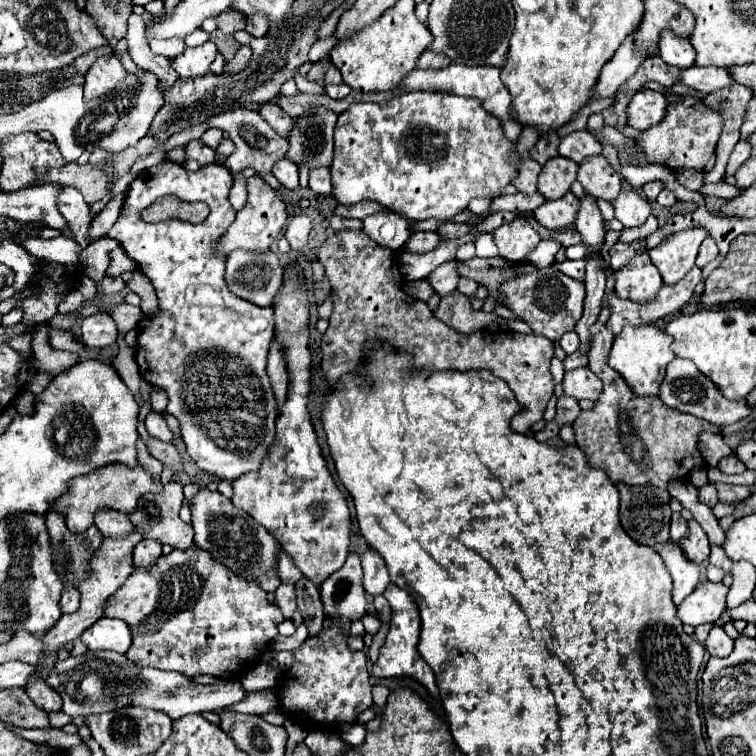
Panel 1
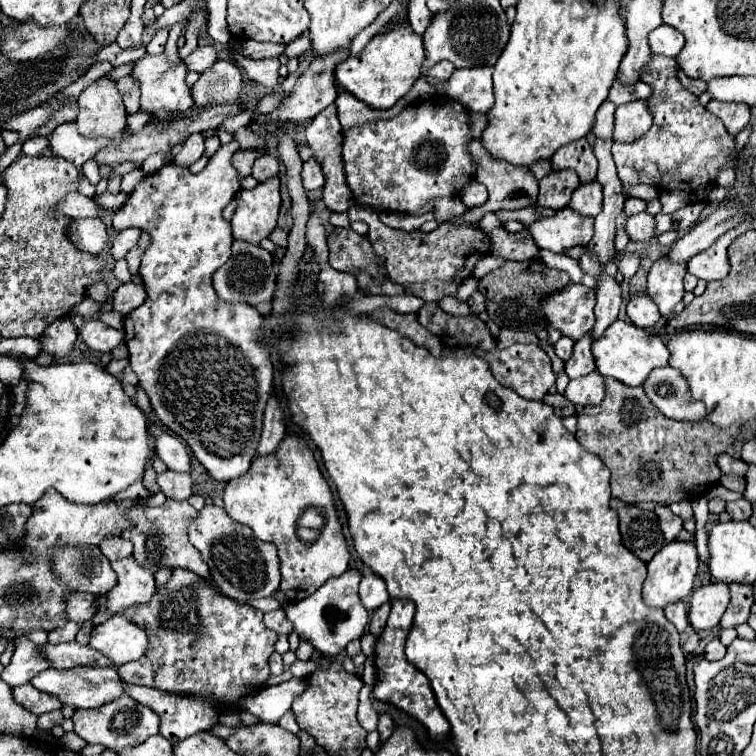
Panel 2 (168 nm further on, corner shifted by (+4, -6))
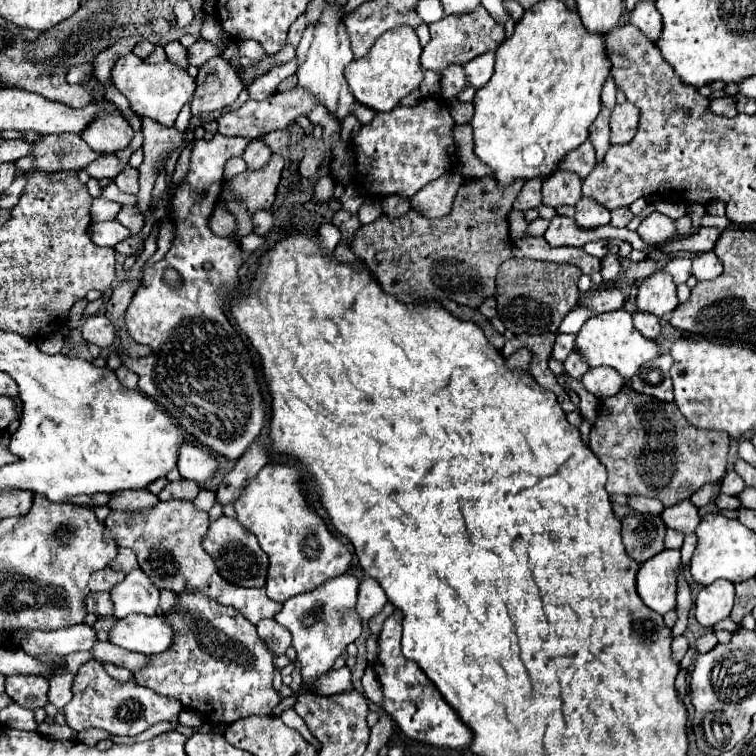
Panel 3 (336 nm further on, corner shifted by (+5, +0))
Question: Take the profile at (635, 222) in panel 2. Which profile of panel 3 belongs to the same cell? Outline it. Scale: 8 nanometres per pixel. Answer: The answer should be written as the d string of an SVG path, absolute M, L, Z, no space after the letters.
M662 213L648 215L638 227L638 235L644 243L654 245L654 247L662 247L662 245L680 237L678 231L676 231L674 221L666 215L662 215Z

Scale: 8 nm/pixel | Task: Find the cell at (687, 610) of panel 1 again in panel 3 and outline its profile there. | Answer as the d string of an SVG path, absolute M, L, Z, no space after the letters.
M714 581L712 585L702 587L694 601L694 615L698 623L706 629L712 629L718 621L726 619L734 605L734 585L730 581Z

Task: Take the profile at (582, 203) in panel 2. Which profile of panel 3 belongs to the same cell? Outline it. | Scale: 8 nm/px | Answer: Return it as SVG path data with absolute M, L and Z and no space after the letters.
M582 197L576 205L576 225L580 229L596 229L600 225L608 225L610 223L610 211L602 209L602 205Z

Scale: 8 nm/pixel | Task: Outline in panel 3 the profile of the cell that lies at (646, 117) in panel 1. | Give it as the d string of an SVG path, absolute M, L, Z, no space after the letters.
M630 103L616 105L610 115L610 143L624 145L632 141L638 129L638 109Z

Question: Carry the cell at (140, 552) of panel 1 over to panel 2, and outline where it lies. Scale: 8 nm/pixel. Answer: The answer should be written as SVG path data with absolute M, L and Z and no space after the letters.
M133 555L125 559L117 559L111 563L117 573L117 585L107 593L107 609L111 613L119 613L125 607L147 603L155 591L153 573L141 567Z

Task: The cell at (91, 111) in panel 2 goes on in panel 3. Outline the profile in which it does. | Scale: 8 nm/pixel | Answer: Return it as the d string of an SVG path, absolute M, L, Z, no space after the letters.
M106 113L106 117L98 117L86 133L82 133L82 139L88 143L88 147L100 155L114 155L130 145L134 137L134 131L130 123L124 117L118 117L118 113Z

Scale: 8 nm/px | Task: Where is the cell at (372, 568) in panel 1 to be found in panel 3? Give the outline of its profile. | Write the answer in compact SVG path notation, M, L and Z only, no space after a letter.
M364 577L364 581L358 587L358 601L356 601L356 613L360 615L360 619L370 621L374 615L382 611L386 601L388 599L384 589L372 577Z

